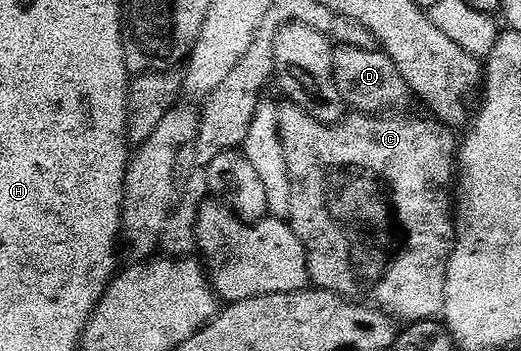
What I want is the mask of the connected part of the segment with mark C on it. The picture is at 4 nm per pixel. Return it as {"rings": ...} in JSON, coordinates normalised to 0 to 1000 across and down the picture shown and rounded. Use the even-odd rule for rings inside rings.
{"rings":[[[551,288],[532,302],[530,319],[534,379],[541,390],[541,425],[549,436],[549,481],[557,493],[560,519],[557,632],[591,726],[593,798],[616,829],[637,829],[678,858],[712,858],[727,883],[762,912],[775,909],[777,923],[800,920],[812,909],[837,909],[852,880],[860,746],[868,738],[868,709],[879,667],[871,632],[871,467],[879,453],[877,376],[835,336],[812,339],[806,328],[768,328],[775,322],[733,328],[676,322],[655,339],[649,356],[639,356],[595,333],[595,322]]]}

